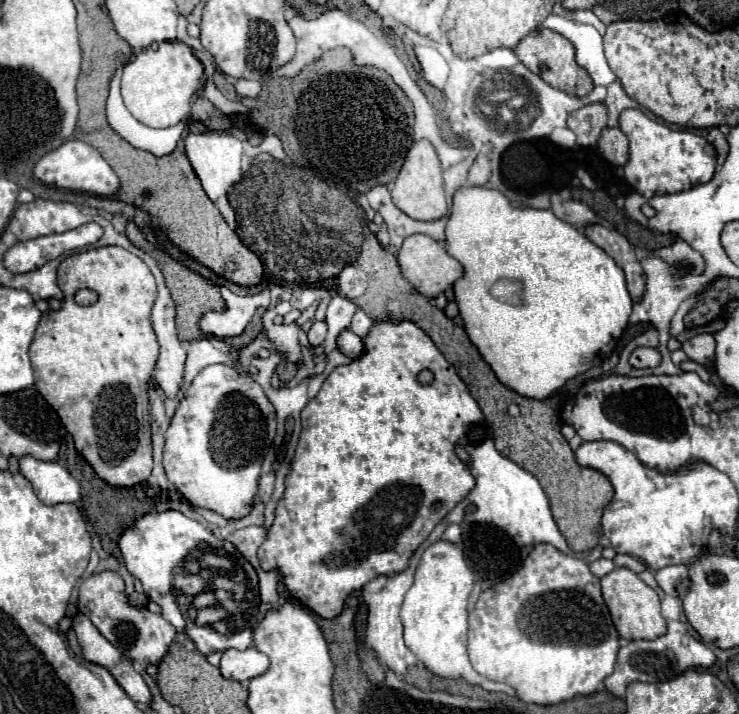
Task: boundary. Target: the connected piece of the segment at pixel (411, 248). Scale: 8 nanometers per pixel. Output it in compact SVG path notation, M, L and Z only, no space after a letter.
M410 235L404 239L400 251L398 251L398 263L402 269L402 275L424 295L424 297L436 297L438 293L446 291L454 285L456 279L462 277L462 265L446 253L446 249L436 243L428 235Z

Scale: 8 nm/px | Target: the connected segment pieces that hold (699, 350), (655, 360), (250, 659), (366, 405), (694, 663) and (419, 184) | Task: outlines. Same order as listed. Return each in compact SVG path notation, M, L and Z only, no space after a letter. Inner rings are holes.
M710 333L696 335L696 337L688 339L686 343L682 343L682 349L688 355L688 359L702 363L702 365L714 363L714 347L716 347L716 341Z
M638 347L630 355L632 367L656 367L660 363L660 353L650 347Z
M248 647L244 651L238 649L226 649L222 653L220 661L220 673L226 679L234 681L248 681L256 675L262 675L268 669L268 657L256 651L254 647Z
M400 321L400 323L374 323L370 333L362 339L366 349L360 357L356 357L352 363L348 365L338 365L322 383L322 389L318 391L318 395L304 407L302 411L302 435L294 453L294 459L290 463L290 473L286 475L284 483L286 483L286 491L282 495L282 499L278 501L276 509L274 509L274 523L268 529L268 535L264 539L264 543L258 549L258 559L262 569L278 569L284 577L284 583L290 591L292 597L300 599L306 607L310 607L314 613L318 613L320 617L332 619L338 617L342 613L344 601L346 597L356 591L362 589L368 581L380 577L380 575L394 575L400 573L408 567L408 559L410 555L418 549L418 545L430 535L430 531L448 515L448 511L452 511L470 491L472 485L476 483L468 465L464 465L458 457L454 447L462 441L462 437L468 443L468 429L472 427L482 427L484 425L484 417L482 411L478 407L478 403L472 399L472 395L468 393L468 387L464 385L464 381L456 375L454 367L442 357L442 353L436 349L436 345L432 343L432 339L420 329L416 327L412 321ZM420 371L432 371L434 373L434 381L430 385L422 385L418 383L418 373ZM372 521L398 521L398 525L390 527L382 527L382 529L368 529Z
M668 621L668 631L666 635L654 639L654 641L630 641L628 645L624 645L618 651L618 659L616 659L616 669L612 675L608 675L604 679L606 689L616 695L616 697L624 697L626 685L632 681L644 681L644 683L652 683L652 681L666 681L672 679L680 673L684 673L686 669L694 669L694 667L710 667L716 661L714 653L700 641L696 641L684 623L680 621Z
M416 141L406 153L404 165L394 181L392 189L392 201L398 209L402 209L408 217L418 219L418 221L432 221L440 219L448 213L444 189L442 189L442 167L436 155L436 149L432 147L430 141Z

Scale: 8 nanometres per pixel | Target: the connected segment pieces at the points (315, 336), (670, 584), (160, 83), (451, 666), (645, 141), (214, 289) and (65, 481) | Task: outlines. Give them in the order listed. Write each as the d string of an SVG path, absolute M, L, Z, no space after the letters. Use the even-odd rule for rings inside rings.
M314 321L314 325L310 327L308 331L308 341L312 347L318 347L324 343L324 337L326 337L326 323L324 321Z
M685 565L667 566L656 571L655 579L664 592L677 596L676 587L680 580L688 577L688 567Z
M164 41L156 51L138 51L124 65L122 97L126 109L144 125L166 129L190 117L190 103L202 89L202 63L192 55L192 49L180 41Z
M450 541L432 543L416 569L414 585L406 593L402 603L402 623L404 623L404 641L408 649L436 675L450 679L466 679L472 685L482 685L486 691L502 691L514 695L514 689L506 683L492 681L478 675L468 659L468 617L476 607L482 591L494 586L483 586L482 578L470 569L466 563L464 551ZM478 585L478 587L476 587ZM478 591L474 603L472 595Z
M624 109L620 113L620 129L630 141L630 159L624 165L626 181L636 193L650 199L656 195L680 193L696 185L704 185L714 177L716 157L710 143L686 129L672 129L656 123L638 109Z
M128 221L126 235L128 235L128 239L130 239L136 247L146 249L148 253L152 253L152 257L156 257L156 261L158 261L158 265L160 265L160 269L162 269L162 273L164 273L166 285L168 285L168 289L170 289L170 293L172 293L172 299L174 299L174 303L176 303L176 311L178 311L178 313L176 313L176 329L178 329L180 341L192 341L192 339L202 337L202 331L198 329L198 321L200 321L200 317L204 315L204 311L210 311L210 309L212 309L212 311L222 311L222 309L224 309L224 301L222 301L222 297L220 297L220 287L214 285L214 283L210 283L208 279L204 279L202 275L190 271L188 267L180 265L178 261L174 261L174 259L172 259L168 253L164 253L162 249L154 247L152 243L148 243L146 237L142 235L142 231L138 229L138 225L136 225L134 221Z
M26 455L20 459L20 473L32 483L38 499L46 505L76 503L80 499L80 485L58 463L38 461Z

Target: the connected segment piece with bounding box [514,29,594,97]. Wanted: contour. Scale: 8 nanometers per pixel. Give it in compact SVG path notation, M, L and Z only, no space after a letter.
M536 29L536 31L532 31L528 37L524 37L524 39L516 45L514 53L518 55L518 59L520 59L532 73L540 75L548 85L552 85L552 87L556 87L556 89L562 89L562 91L566 91L566 93L574 93L574 95L578 95L578 97L586 97L586 95L592 91L592 87L594 87L594 83L592 83L592 79L588 77L588 73L576 63L574 45L572 45L566 37L562 37L560 33L556 33L556 31L552 31L552 29Z

